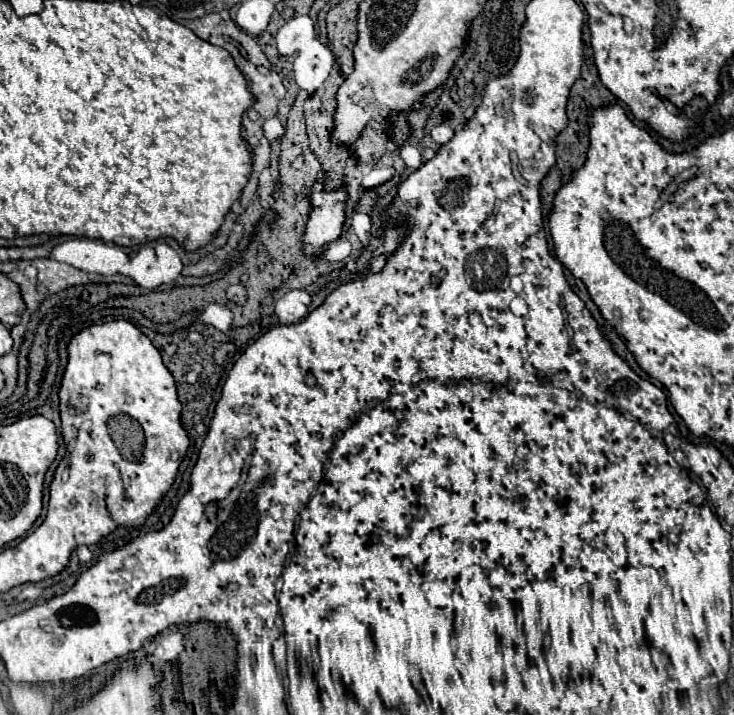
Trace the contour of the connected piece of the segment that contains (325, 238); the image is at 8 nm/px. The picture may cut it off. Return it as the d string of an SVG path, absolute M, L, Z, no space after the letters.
M316 181L310 189L310 213L302 235L302 253L318 257L322 249L342 235L346 219L346 185L326 191L324 181Z

